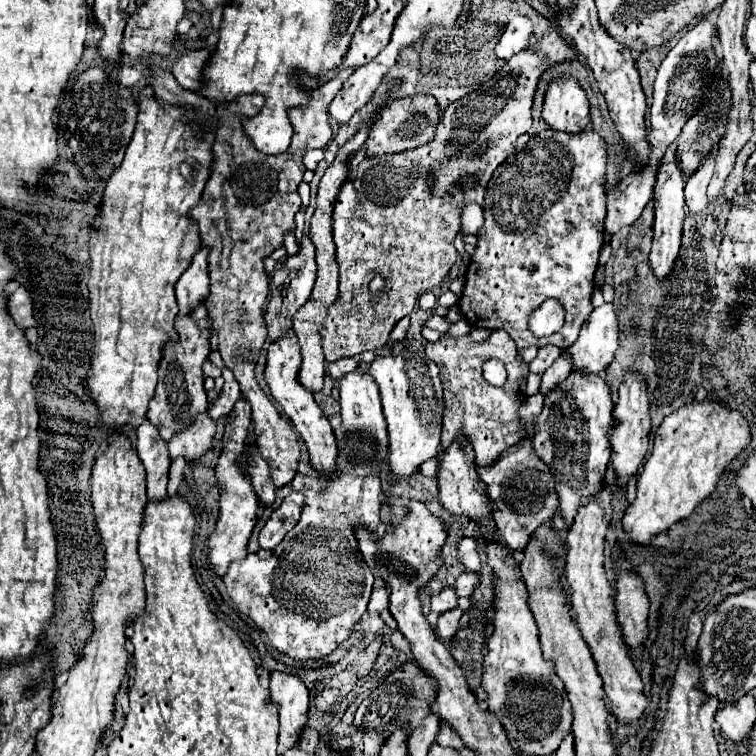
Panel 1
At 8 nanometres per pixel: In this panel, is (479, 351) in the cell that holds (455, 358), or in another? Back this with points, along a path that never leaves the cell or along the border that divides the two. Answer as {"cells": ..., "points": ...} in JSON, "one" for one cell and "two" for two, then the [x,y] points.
{"cells":"one","points":[[461,351]]}

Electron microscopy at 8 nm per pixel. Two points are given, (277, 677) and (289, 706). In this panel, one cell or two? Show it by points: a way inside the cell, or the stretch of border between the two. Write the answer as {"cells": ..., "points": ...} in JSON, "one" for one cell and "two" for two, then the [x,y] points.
{"cells":"one","points":[[288,706]]}

